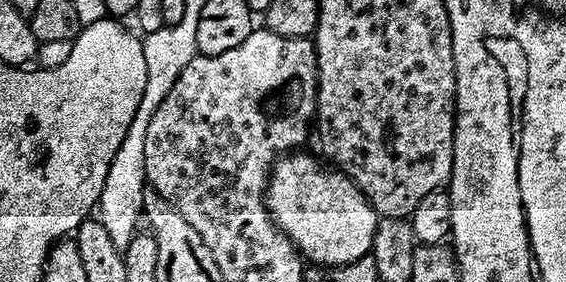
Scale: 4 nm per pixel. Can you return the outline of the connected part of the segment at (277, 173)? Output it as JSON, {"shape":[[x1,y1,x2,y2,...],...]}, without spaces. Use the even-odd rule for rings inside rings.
{"shape":[[304,150,285,154,270,169,266,203,277,228,292,239,305,261,337,266,371,253,378,214,349,176,331,171,324,172]]}

